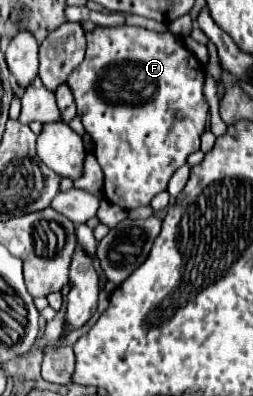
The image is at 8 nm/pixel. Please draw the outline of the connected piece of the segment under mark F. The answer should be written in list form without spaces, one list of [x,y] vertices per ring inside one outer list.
[[[119,25],[119,27],[95,27],[91,33],[87,33],[87,53],[85,59],[79,63],[79,67],[75,67],[75,71],[69,75],[67,85],[75,97],[75,105],[77,105],[77,113],[83,121],[85,131],[91,135],[93,139],[93,155],[97,157],[103,173],[105,173],[105,185],[103,185],[103,193],[105,199],[109,203],[119,205],[125,211],[149,205],[151,199],[167,189],[167,181],[169,177],[175,173],[175,169],[179,169],[187,155],[199,149],[199,137],[205,131],[205,121],[207,121],[207,111],[209,105],[203,97],[203,81],[205,81],[205,73],[203,73],[203,65],[197,61],[197,57],[185,47],[183,39],[177,39],[171,31],[165,33],[157,33],[157,31],[147,31],[141,27],[127,27],[127,25]]]

